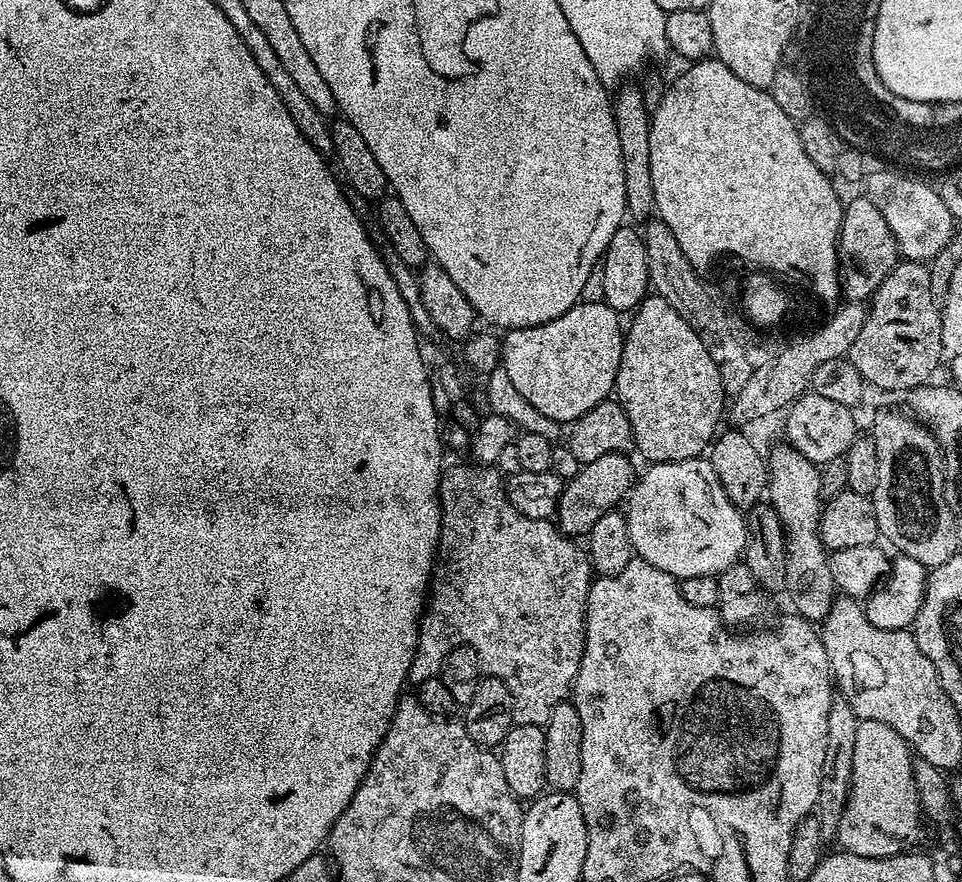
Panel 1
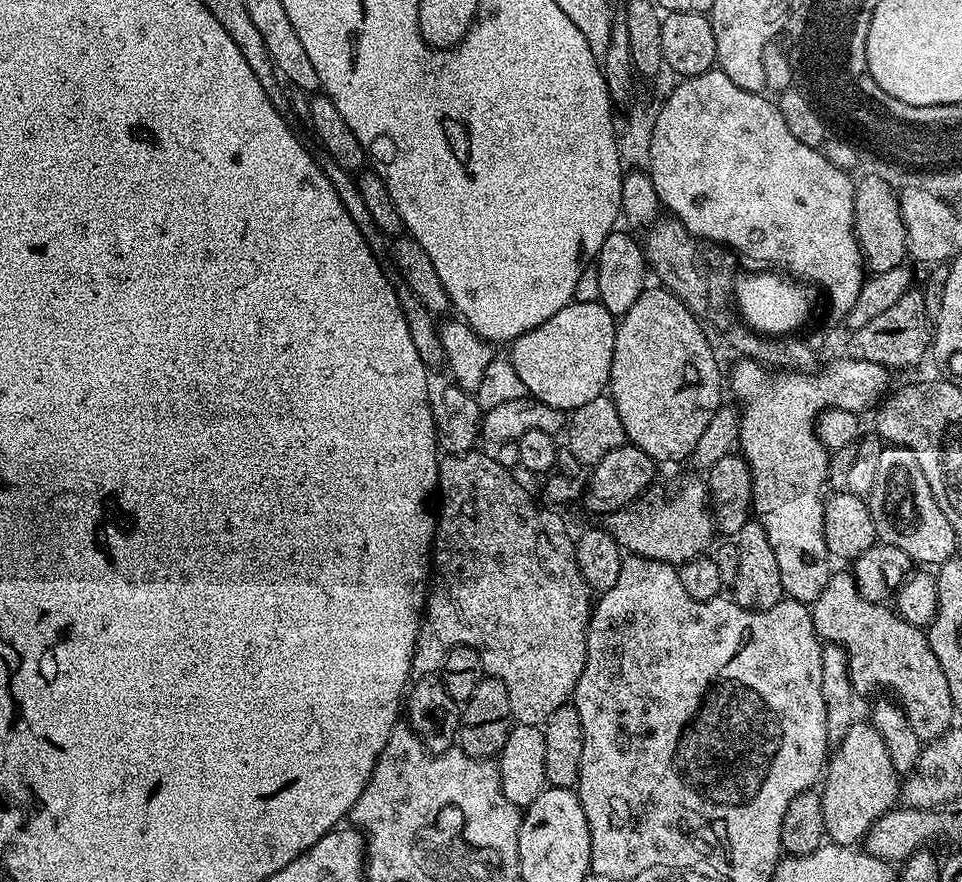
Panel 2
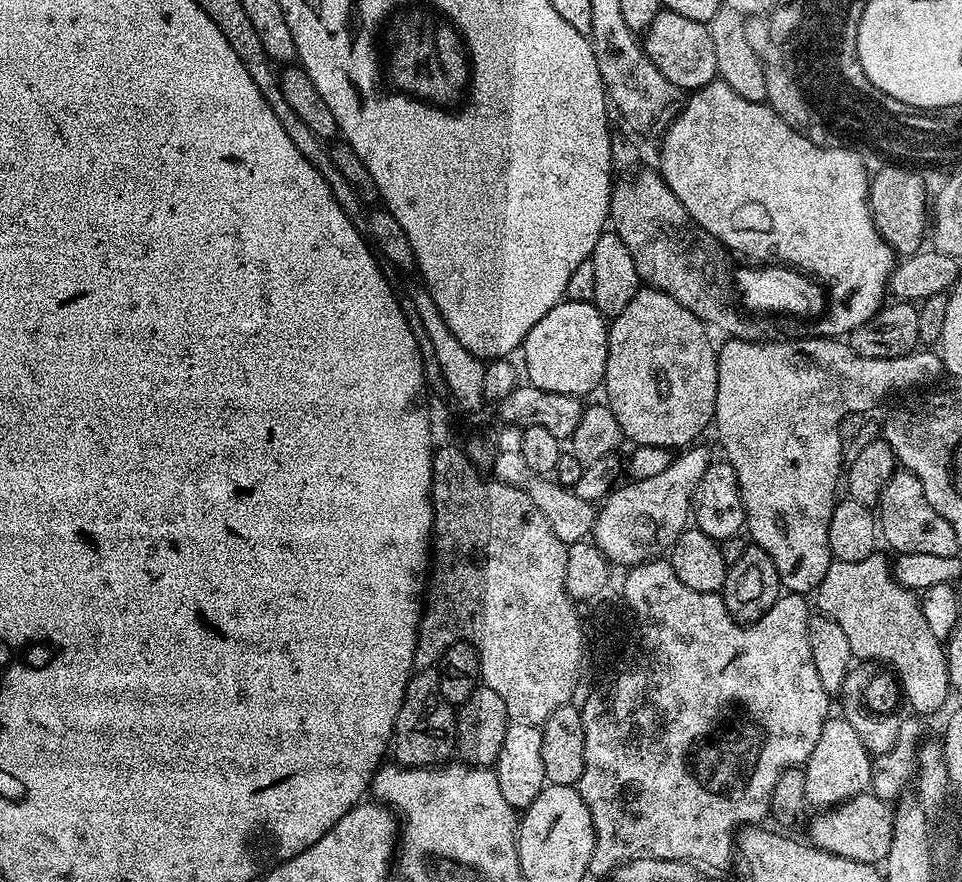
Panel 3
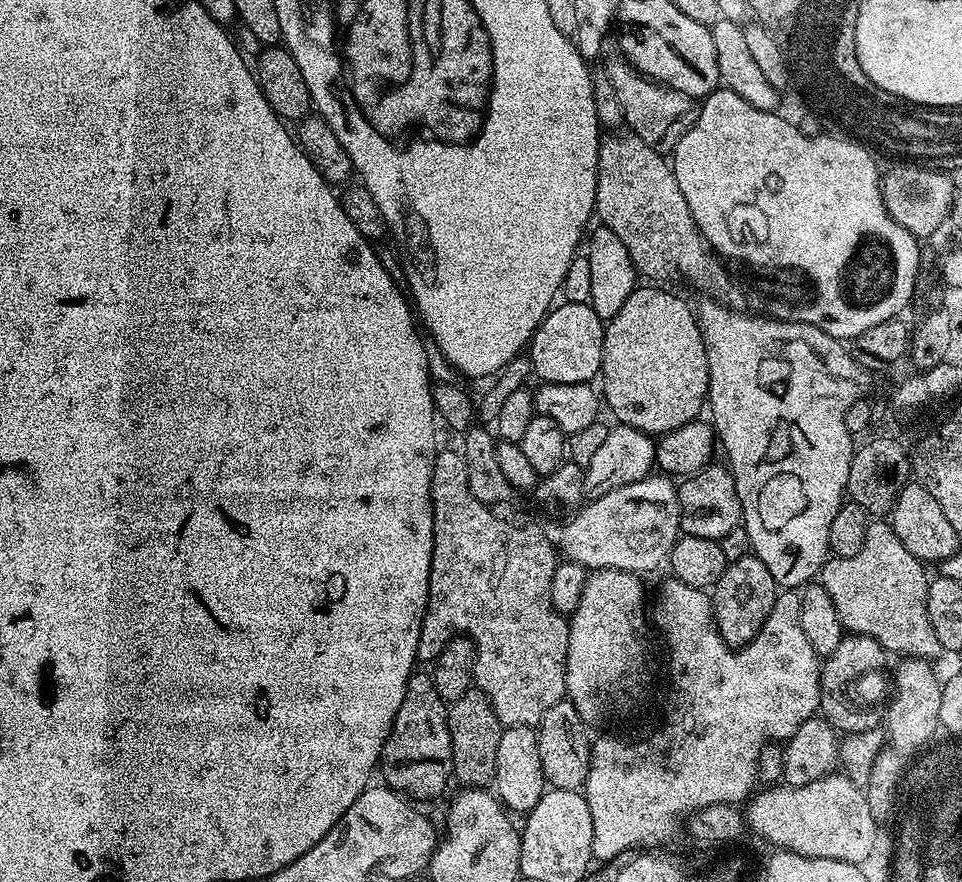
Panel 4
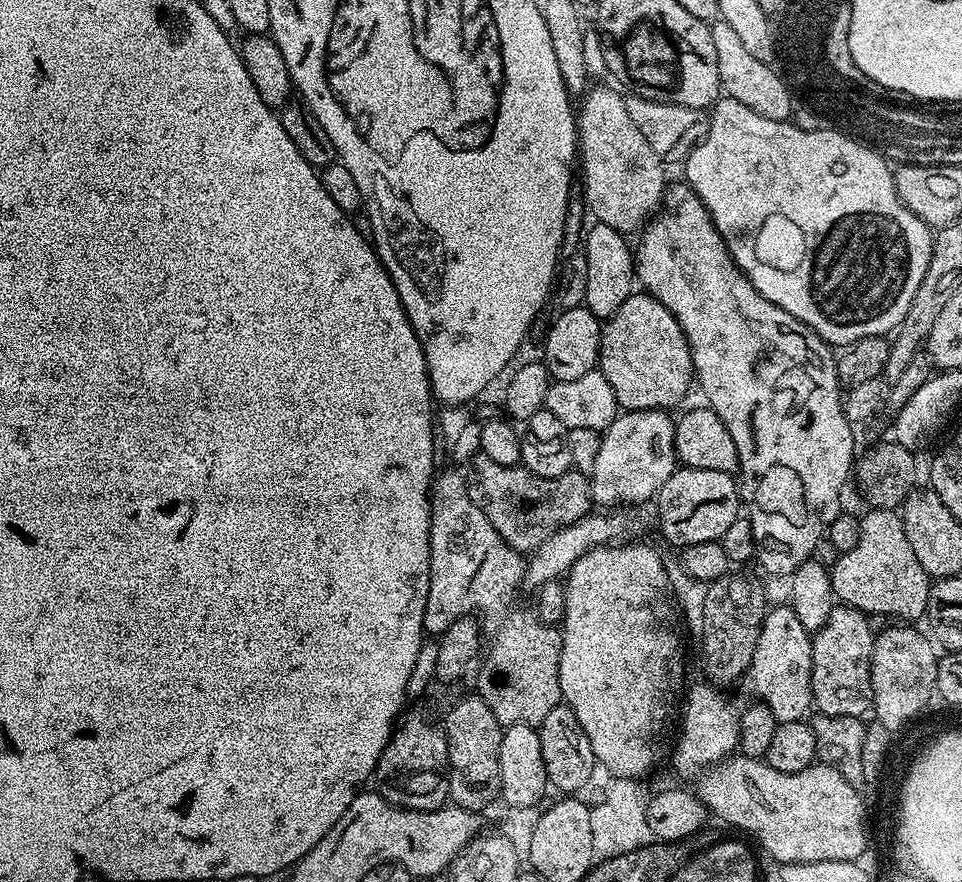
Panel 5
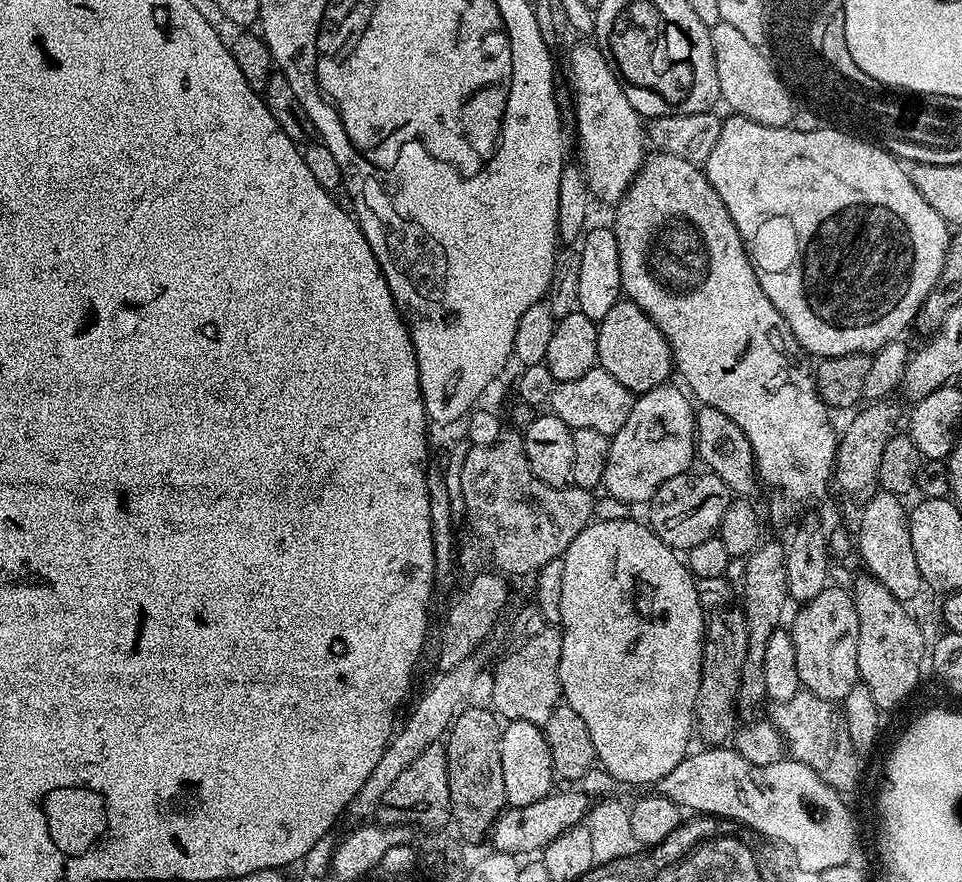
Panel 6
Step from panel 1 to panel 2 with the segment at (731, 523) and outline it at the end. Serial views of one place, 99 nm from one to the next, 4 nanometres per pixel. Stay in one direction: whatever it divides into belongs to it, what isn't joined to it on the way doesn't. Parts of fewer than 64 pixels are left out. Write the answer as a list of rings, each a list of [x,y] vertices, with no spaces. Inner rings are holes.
[[[701,479],[688,480],[664,497],[649,498],[641,504],[609,512],[603,517],[603,528],[615,537],[621,549],[631,555],[666,561],[673,566],[695,560],[711,549],[716,536],[715,521],[708,487]]]

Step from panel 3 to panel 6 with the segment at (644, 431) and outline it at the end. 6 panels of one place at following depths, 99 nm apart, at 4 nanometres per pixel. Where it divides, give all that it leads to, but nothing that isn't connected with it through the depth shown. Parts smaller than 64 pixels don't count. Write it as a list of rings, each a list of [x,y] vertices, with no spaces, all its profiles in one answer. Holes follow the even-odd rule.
[[[622,298],[606,313],[606,318],[598,321],[598,354],[599,367],[605,368],[626,390],[641,394],[654,390],[660,384],[669,383],[674,365],[672,351],[658,326],[647,316],[634,301]]]

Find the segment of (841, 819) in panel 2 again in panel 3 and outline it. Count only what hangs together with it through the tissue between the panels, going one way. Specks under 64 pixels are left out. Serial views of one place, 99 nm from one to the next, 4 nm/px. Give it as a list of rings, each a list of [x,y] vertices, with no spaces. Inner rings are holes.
[[[836,714],[825,720],[822,734],[818,734],[818,744],[810,754],[808,763],[803,765],[805,801],[817,804],[817,809],[831,810],[837,804],[844,804],[855,796],[861,796],[872,787],[873,757],[862,746],[854,726],[846,722],[843,715]],[[836,716],[836,717],[835,717]]]

